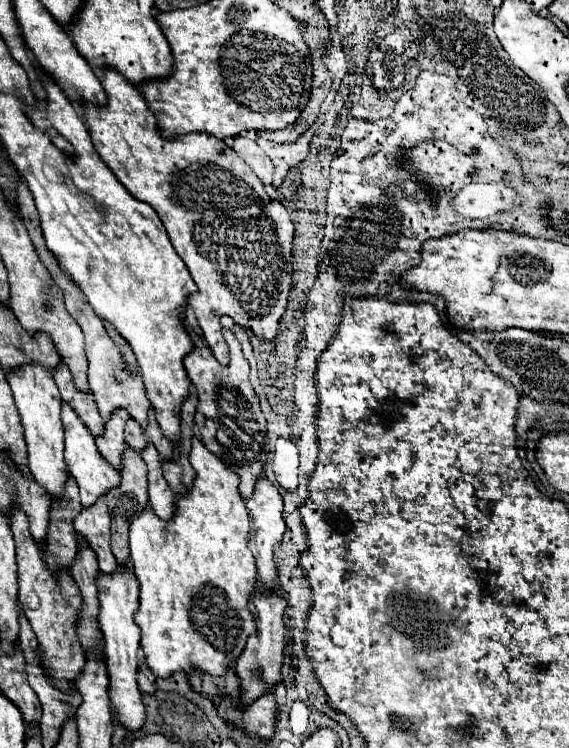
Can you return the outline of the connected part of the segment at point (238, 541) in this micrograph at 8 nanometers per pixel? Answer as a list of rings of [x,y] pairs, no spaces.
[[[192,438],[190,464],[196,470],[194,488],[176,502],[176,522],[164,526],[152,508],[130,524],[130,558],[140,584],[140,608],[134,622],[142,630],[142,650],[146,666],[158,678],[196,668],[210,676],[224,676],[246,646],[248,634],[256,632],[256,622],[248,610],[248,600],[256,588],[256,564],[248,550],[250,518],[238,492],[238,478],[206,446]]]

